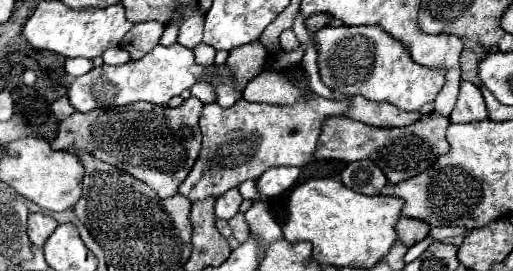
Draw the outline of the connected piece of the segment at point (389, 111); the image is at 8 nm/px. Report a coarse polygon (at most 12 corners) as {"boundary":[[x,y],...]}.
{"boundary":[[352,97],[348,115],[372,127],[406,127],[420,113]]}

